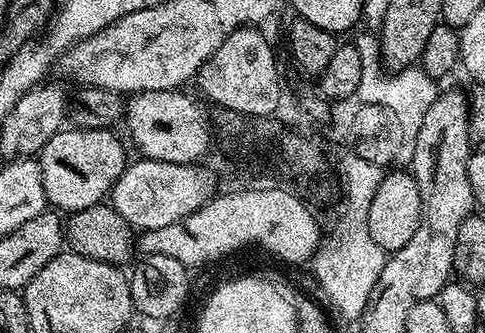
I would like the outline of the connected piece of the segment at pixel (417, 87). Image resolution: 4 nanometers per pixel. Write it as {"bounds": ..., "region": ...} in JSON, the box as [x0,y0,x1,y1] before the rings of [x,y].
{"bounds":[354,32,438,138],"region":[[[366,32],[354,39],[354,44],[360,51],[361,75],[360,85],[356,94],[357,100],[363,104],[381,104],[390,105],[396,109],[404,131],[410,137],[414,138],[420,131],[420,126],[424,123],[425,112],[431,107],[438,94],[438,87],[435,80],[428,76],[419,66],[406,66],[396,72],[389,73],[384,68],[381,60],[379,46],[374,42],[372,36]]]}

